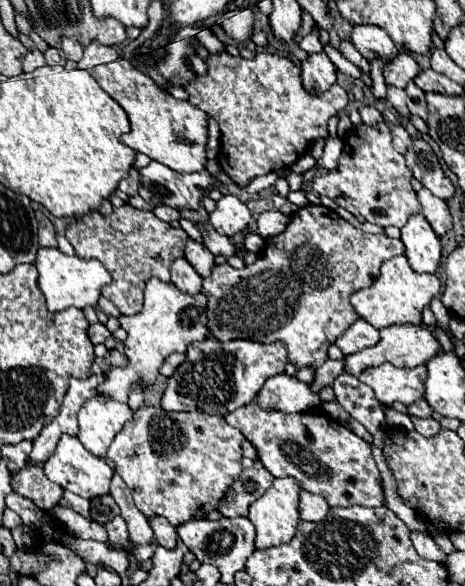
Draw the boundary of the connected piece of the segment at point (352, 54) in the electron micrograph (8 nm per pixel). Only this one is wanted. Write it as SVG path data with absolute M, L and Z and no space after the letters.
M342 40L342 42L340 42L340 52L342 52L344 58L348 58L352 64L356 64L356 66L360 68L360 72L362 72L362 82L364 82L367 87L370 87L372 80L368 60L366 60L348 40Z

